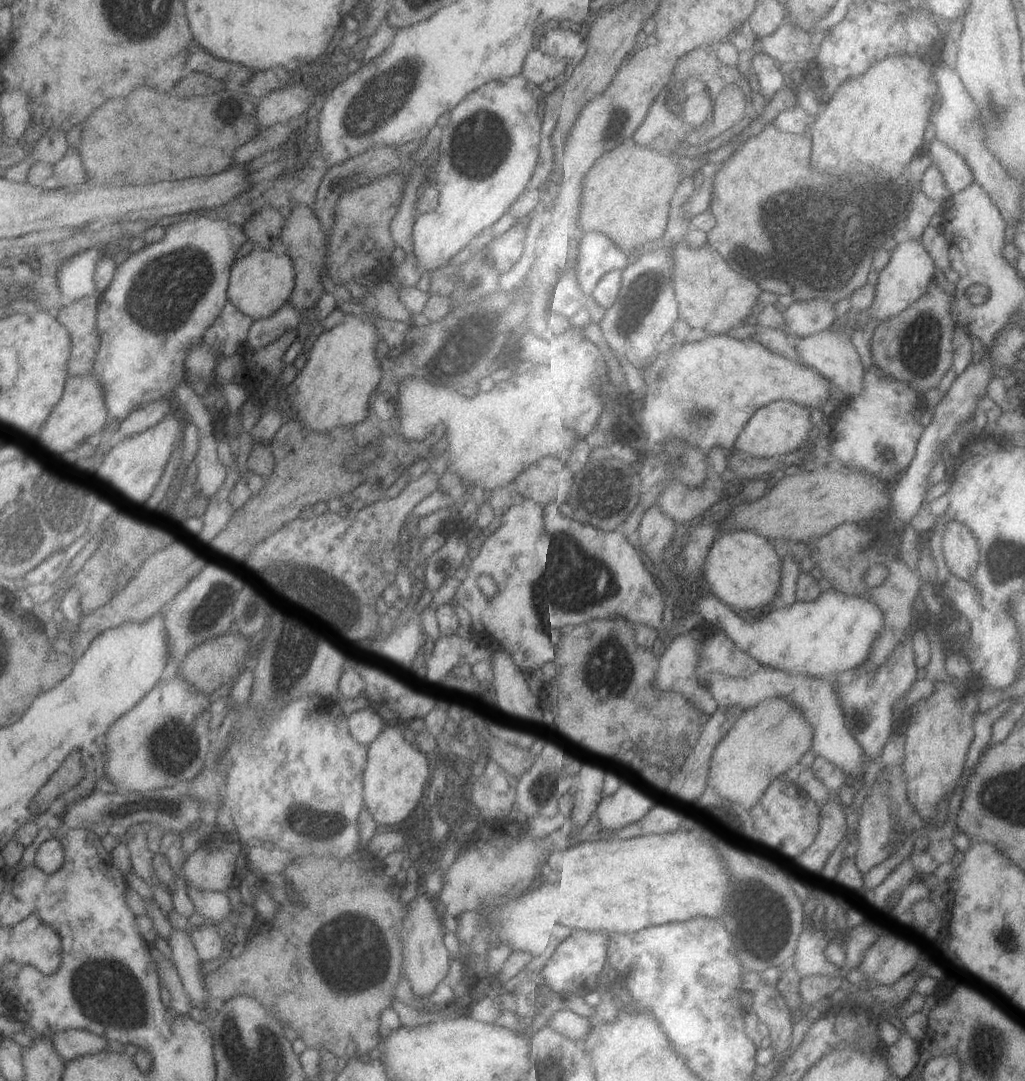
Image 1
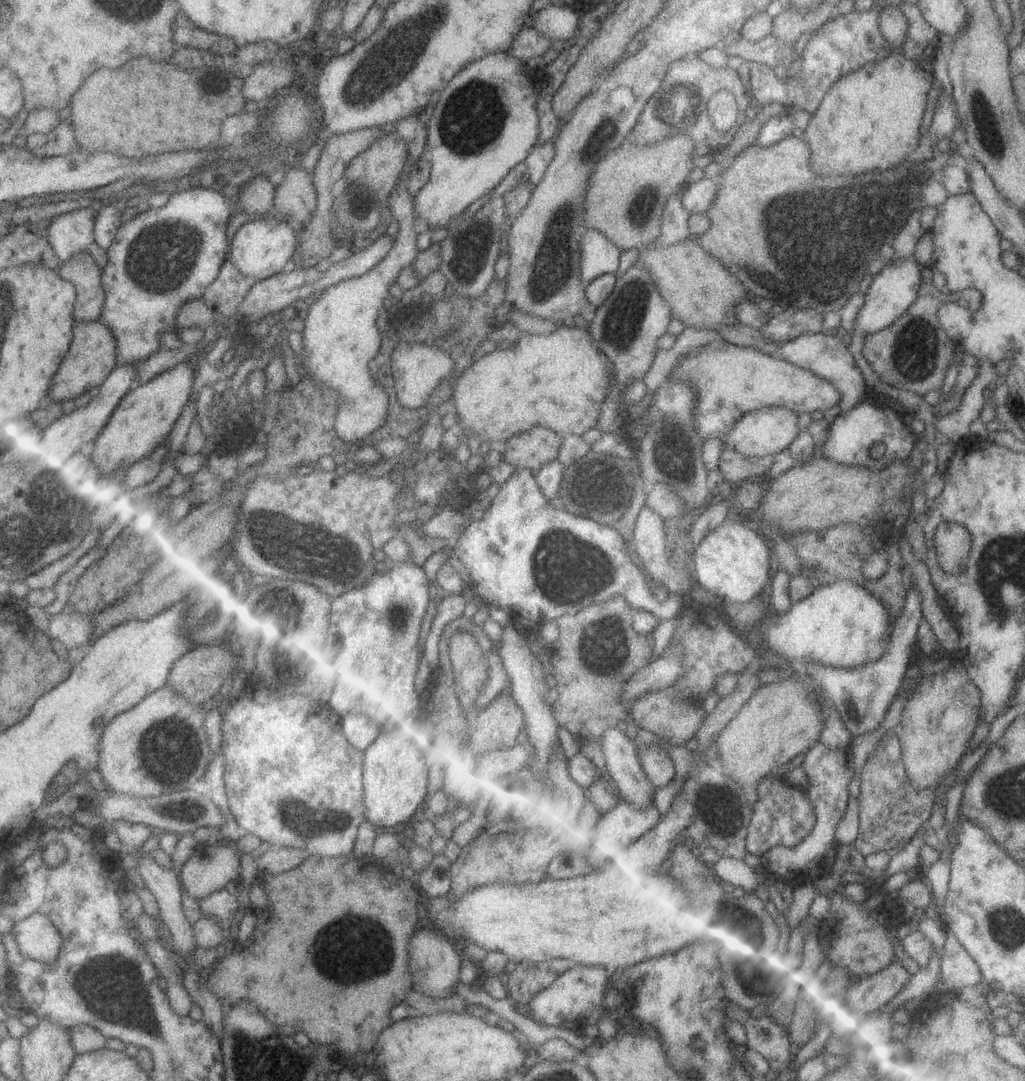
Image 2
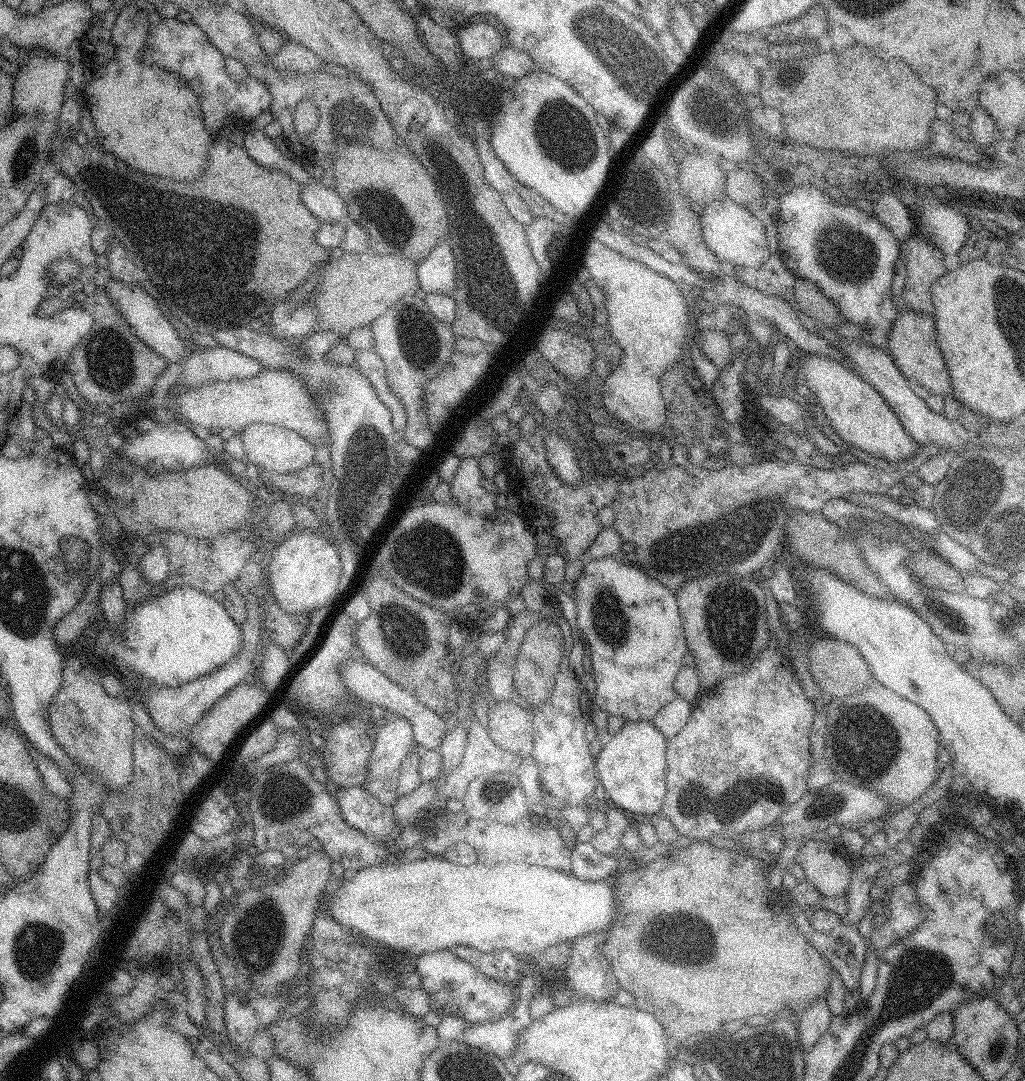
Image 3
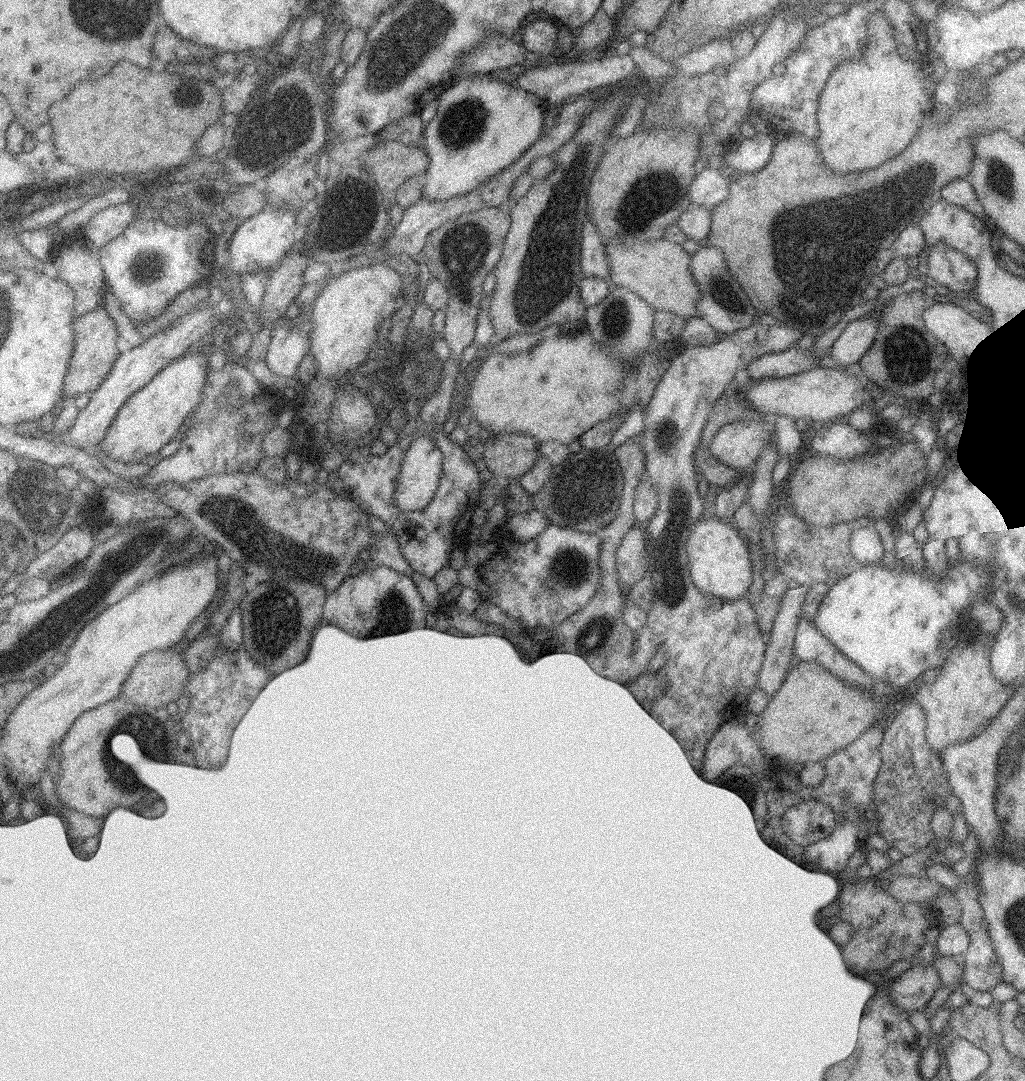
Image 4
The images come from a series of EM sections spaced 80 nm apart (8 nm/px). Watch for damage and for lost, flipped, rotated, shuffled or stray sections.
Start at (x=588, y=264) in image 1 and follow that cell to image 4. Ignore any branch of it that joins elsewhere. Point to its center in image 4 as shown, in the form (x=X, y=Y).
(x=593, y=262)

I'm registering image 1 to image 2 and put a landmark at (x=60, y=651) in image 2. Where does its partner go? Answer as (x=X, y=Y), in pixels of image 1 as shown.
(x=58, y=648)

